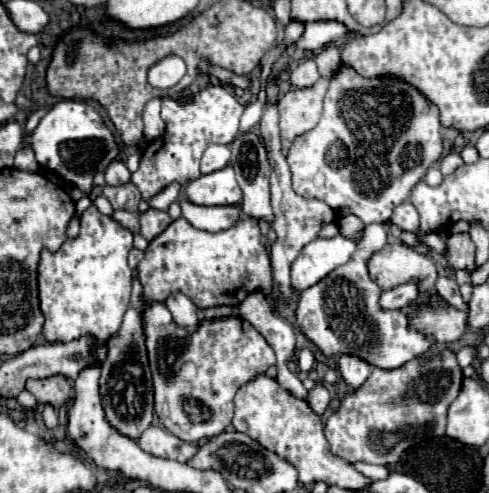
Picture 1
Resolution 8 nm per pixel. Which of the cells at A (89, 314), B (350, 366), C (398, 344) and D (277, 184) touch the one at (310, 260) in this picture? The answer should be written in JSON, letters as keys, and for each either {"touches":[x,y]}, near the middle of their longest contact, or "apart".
{"A":"apart","B":"apart","C":{"touches":[331,271]},"D":{"touches":[295,260]}}

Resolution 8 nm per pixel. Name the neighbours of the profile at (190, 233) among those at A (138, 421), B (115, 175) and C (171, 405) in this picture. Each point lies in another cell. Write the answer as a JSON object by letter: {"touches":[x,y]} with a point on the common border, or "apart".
{"A":{"touches":[141,286]},"B":"apart","C":{"touches":[156,300]}}

